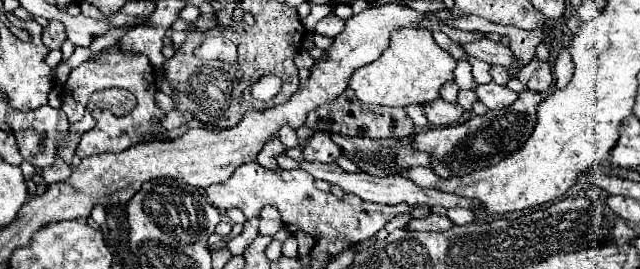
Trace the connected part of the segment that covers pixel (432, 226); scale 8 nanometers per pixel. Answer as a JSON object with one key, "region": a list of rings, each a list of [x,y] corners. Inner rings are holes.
{"region":[[[429,213],[425,219],[413,219],[405,225],[411,231],[447,231],[453,227],[451,219],[447,219],[445,215],[435,215]]]}

